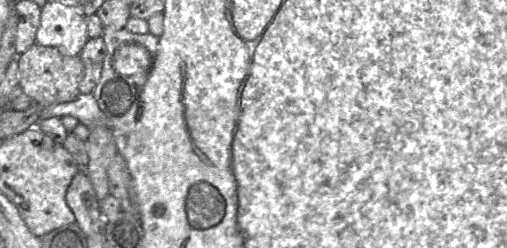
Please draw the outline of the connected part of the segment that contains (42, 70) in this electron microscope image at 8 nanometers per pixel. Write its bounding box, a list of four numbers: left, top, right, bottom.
[18,43,84,108]

